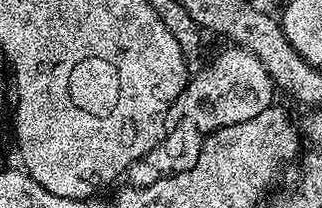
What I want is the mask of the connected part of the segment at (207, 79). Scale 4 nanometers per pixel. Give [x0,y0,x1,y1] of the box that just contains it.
[125,47,277,187]

